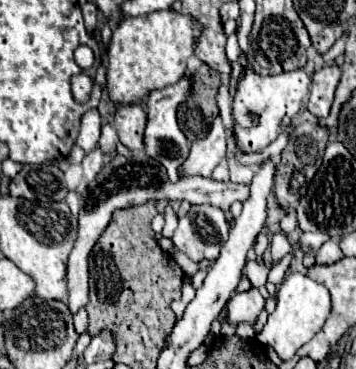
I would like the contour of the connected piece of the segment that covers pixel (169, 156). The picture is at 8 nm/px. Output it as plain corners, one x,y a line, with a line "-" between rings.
184,77
178,83
170,85
170,87
164,87
164,89
158,89
158,91
152,91
148,95
148,107
146,107
148,123
146,123
146,129
144,129
144,151
150,159
156,159
162,167
166,167
168,177
172,181
180,179
180,167
182,167
184,159
188,157
188,147
190,147
186,135
180,131
178,121
176,121
176,109
188,97
190,85
192,85
190,77

